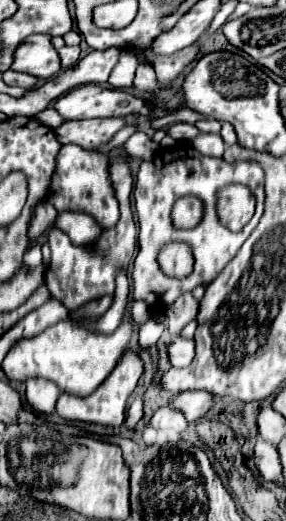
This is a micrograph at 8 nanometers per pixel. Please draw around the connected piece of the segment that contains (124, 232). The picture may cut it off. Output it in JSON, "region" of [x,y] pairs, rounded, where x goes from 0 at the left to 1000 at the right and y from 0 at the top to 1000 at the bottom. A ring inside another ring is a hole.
{"region":[[[409,298],[381,321],[388,332],[388,347],[395,347],[395,363],[402,363],[402,378],[416,386],[423,397],[423,420],[402,436],[367,440],[353,459],[339,463],[332,474],[318,478],[283,478],[283,474],[255,474],[255,466],[241,463],[241,455],[206,443],[199,436],[185,436],[171,443],[171,474],[178,474],[178,509],[157,524],[157,543],[178,559],[178,570],[206,574],[241,597],[283,589],[290,582],[318,578],[318,574],[346,574],[360,566],[395,566],[402,559],[402,528],[416,516],[444,516],[465,486],[472,486],[472,466],[479,466],[479,432],[465,424],[458,401],[451,401],[451,374],[458,374],[458,359],[469,351],[458,347],[458,328],[444,317],[437,298]]]}

